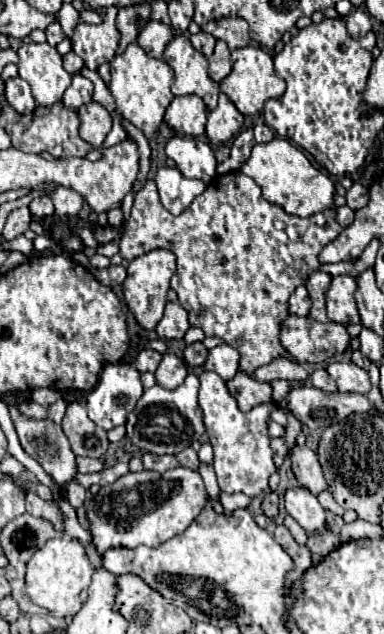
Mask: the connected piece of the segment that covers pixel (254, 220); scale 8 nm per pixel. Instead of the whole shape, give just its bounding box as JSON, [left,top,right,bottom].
[120,171,342,375]

